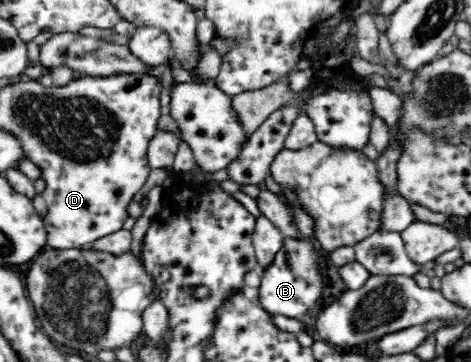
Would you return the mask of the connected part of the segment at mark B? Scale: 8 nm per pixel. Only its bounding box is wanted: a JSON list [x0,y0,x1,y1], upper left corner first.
[258,238,324,319]

